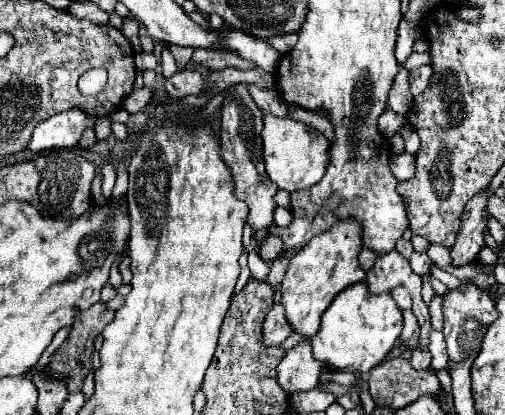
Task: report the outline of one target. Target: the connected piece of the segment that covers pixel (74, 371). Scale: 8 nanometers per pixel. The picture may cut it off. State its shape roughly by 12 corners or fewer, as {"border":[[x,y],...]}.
{"border":[[105,303],[77,315],[51,355],[49,381],[79,393],[91,371],[93,341],[115,311]]}

